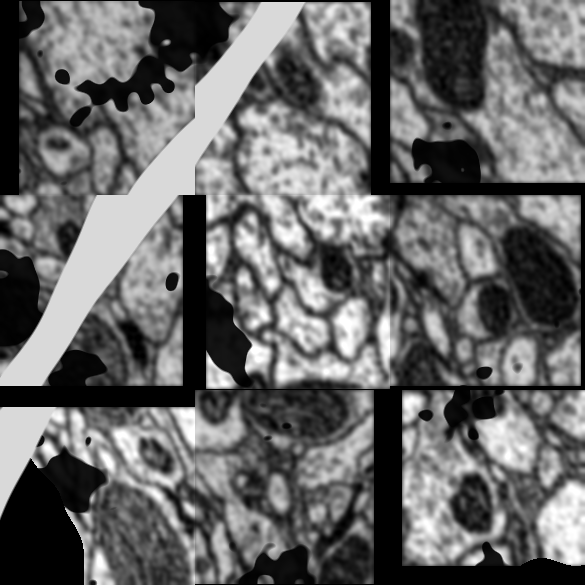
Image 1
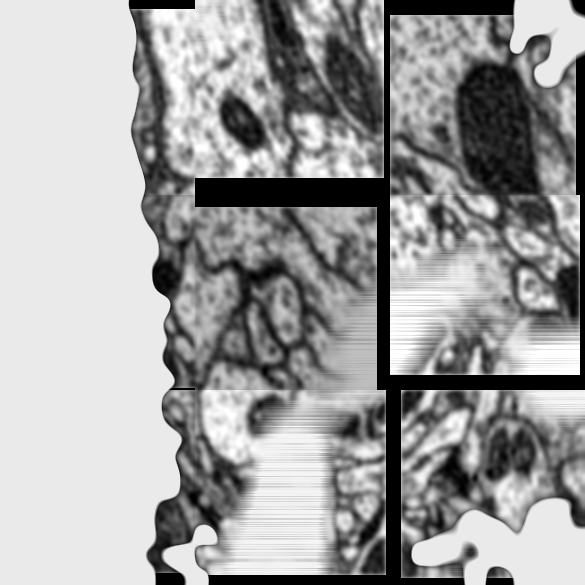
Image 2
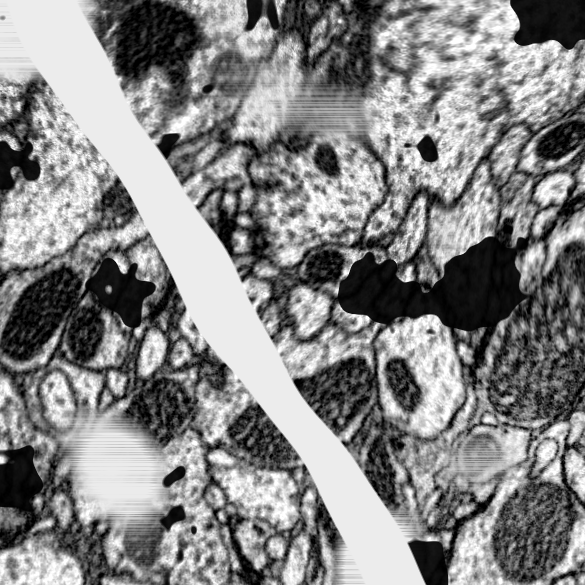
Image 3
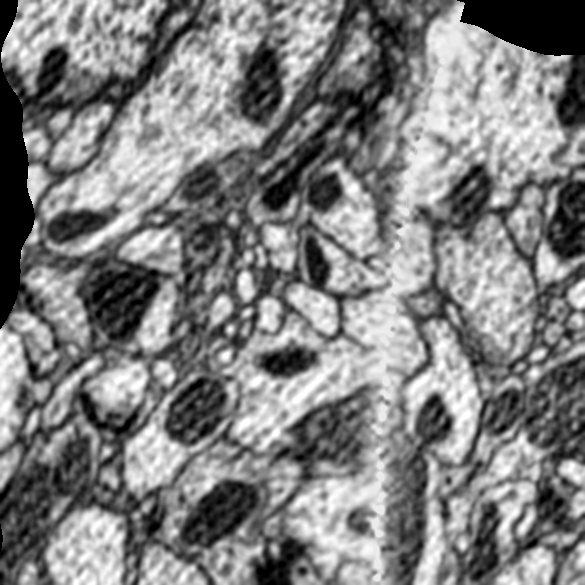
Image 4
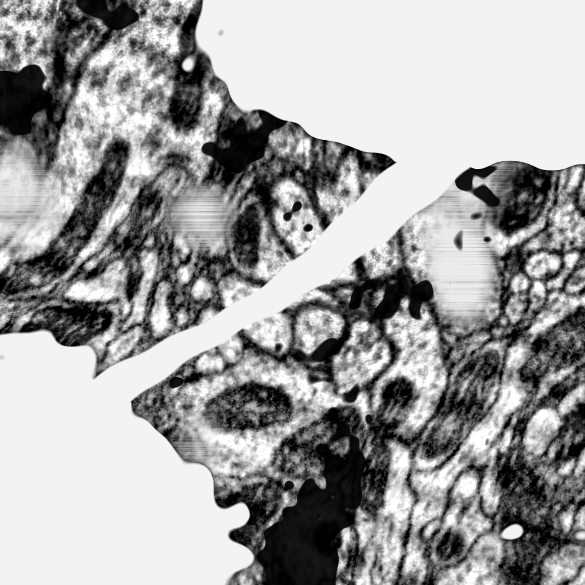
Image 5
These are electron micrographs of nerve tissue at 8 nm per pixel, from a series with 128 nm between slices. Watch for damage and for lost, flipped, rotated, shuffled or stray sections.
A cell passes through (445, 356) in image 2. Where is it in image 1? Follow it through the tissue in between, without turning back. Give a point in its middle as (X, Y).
(412, 326)

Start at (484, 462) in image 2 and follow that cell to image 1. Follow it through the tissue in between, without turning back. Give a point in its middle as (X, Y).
(508, 434)

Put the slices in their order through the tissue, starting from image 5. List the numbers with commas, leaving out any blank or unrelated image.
5, 4, 3, 1, 2

